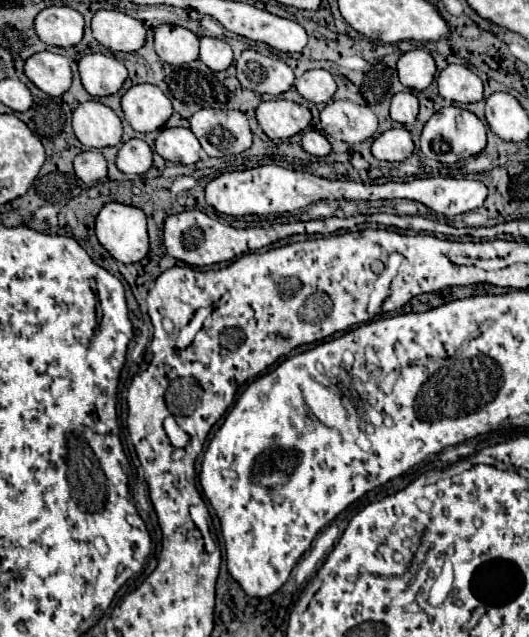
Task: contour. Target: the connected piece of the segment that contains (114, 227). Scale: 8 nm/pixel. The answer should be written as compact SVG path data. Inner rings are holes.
M106 203L96 215L100 245L120 263L136 263L148 253L146 215L134 205Z

